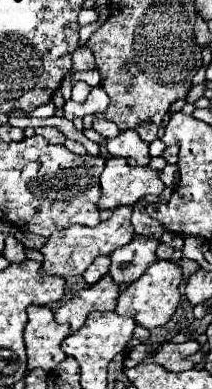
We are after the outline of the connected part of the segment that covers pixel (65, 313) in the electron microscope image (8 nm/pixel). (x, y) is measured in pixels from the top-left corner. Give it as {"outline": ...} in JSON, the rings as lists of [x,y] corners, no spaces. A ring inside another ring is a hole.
{"outline":[[[103,276],[97,284],[75,292],[75,296],[55,312],[55,320],[59,324],[69,324],[73,332],[79,330],[89,312],[115,310],[119,296],[117,288],[119,286],[109,276]]]}

